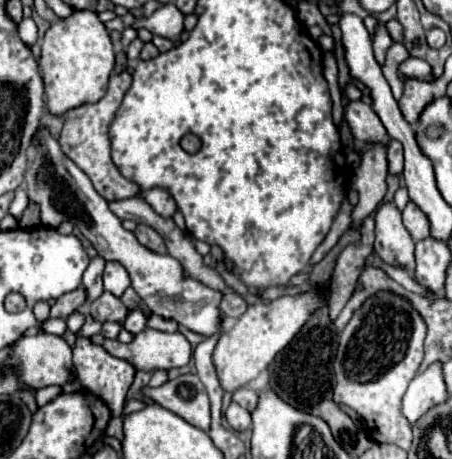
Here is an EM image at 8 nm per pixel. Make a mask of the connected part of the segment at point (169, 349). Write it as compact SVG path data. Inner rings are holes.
M146 328L144 332L136 334L130 344L120 344L118 340L104 340L100 334L92 336L92 340L96 344L102 344L112 356L128 360L138 370L158 370L158 368L170 370L170 368L180 368L180 366L186 366L190 362L190 358L192 358L192 346L190 346L190 342L186 340L186 336L182 332L172 332L170 334L170 332L160 332L160 330Z

